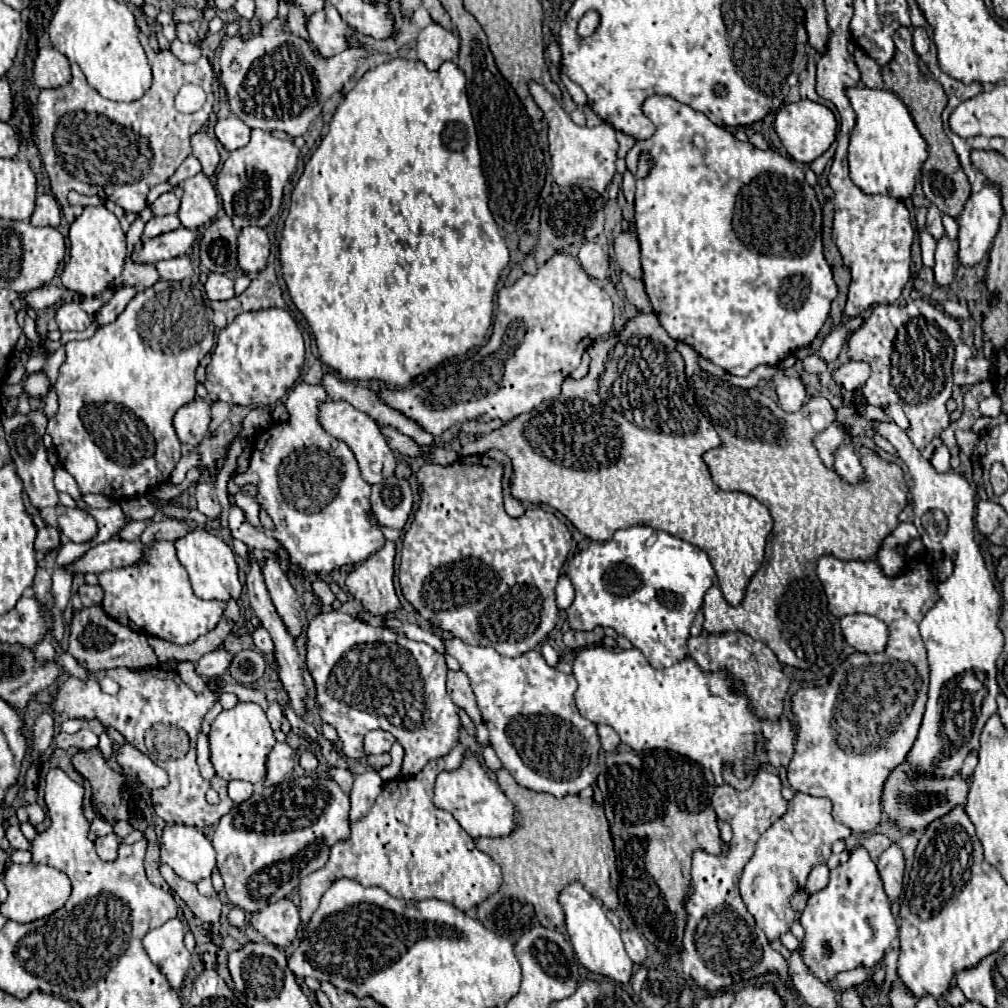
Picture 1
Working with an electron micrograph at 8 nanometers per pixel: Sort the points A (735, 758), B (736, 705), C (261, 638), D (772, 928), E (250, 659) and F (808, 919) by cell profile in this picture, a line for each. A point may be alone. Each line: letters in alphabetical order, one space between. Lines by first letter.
A B
C
D
E
F

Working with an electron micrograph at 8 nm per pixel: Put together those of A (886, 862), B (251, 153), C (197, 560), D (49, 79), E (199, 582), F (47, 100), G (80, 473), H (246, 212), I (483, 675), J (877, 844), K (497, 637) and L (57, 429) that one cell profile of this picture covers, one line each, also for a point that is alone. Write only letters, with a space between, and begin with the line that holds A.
A
B H
C E
D
F
G L
I
J
K

